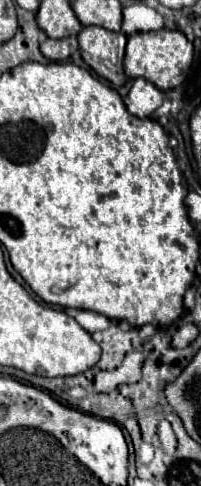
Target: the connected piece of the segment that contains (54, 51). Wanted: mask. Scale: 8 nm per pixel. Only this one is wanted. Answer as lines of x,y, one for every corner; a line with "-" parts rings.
49,38
41,44
41,54
53,62
67,60
73,54
73,50
75,50
75,38
59,38
59,40

